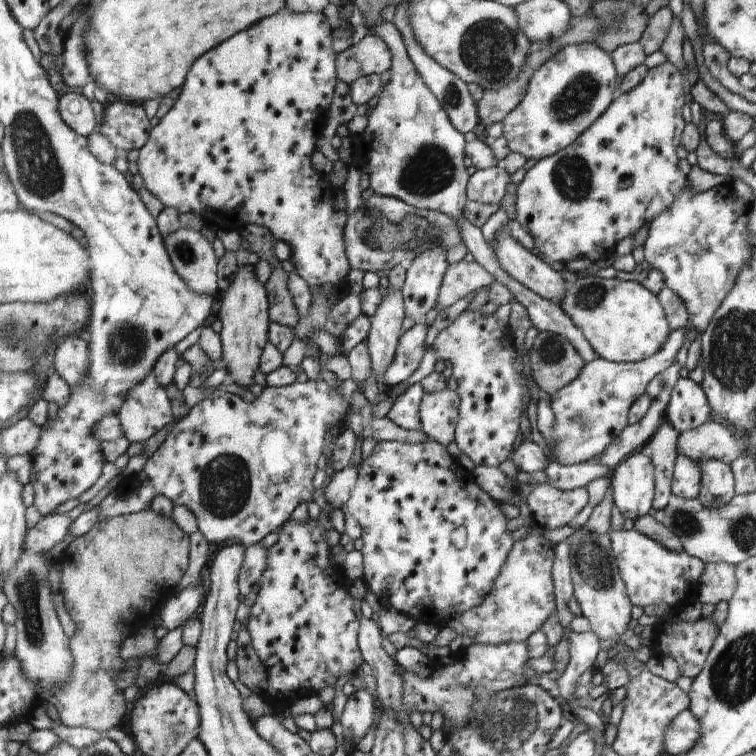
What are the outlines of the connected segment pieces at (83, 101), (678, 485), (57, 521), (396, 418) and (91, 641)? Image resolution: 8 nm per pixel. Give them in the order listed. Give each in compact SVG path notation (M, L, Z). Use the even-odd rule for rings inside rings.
M71 90L61 97L61 113L64 120L82 136L90 137L96 131L98 118L94 104L80 91Z
M682 454L677 455L671 482L674 496L696 499L700 490L700 466Z
M67 513L43 517L33 529L30 529L25 552L48 552L52 550L70 534L74 522L76 520L72 520Z
M415 383L408 387L394 402L394 406L390 408L387 418L394 422L400 428L405 430L423 431L421 424L421 400L425 398L425 389L420 383Z
M150 507L143 512L128 514L125 516L114 516L114 518L108 518L108 520L102 520L99 522L98 526L94 528L87 536L82 536L77 538L71 545L67 548L66 552L63 553L62 559L60 561L61 568L61 590L65 598L65 608L71 615L74 623L77 625L77 631L74 636L71 637L71 645L73 648L74 660L76 661L77 667L74 668L74 680L56 690L54 694L50 694L48 702L52 703L59 711L61 720L60 722L68 727L89 727L98 730L99 732L107 733L114 728L120 727L120 722L122 718L126 716L126 711L128 708L128 702L126 701L126 694L124 690L118 688L116 684L116 678L119 676L120 672L127 670L128 660L122 658L120 654L122 650L122 645L126 639L133 635L136 635L140 630L144 630L150 624L153 619L159 619L163 614L163 610L166 608L168 601L176 594L178 584L182 582L182 578L186 576L186 572L189 572L191 562L192 562L192 551L193 551L193 536L190 535L175 518L170 518L166 514L161 514L157 512L156 509Z

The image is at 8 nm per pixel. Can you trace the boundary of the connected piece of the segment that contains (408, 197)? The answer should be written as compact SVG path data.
M384 20L382 24L374 27L372 32L389 45L389 51L392 53L389 82L383 86L378 103L367 118L368 124L361 136L362 142L368 148L366 150L368 164L362 170L371 176L374 194L394 197L419 209L438 211L457 221L461 240L474 256L474 260L490 271L496 281L505 284L511 294L514 294L514 298L528 310L534 328L539 332L562 334L574 344L584 362L594 360L597 354L590 346L590 342L584 338L582 330L570 320L570 316L562 310L562 307L538 296L508 276L499 265L494 248L489 245L480 227L470 223L464 216L466 182L468 182L468 172L464 168L467 145L464 135L452 126L448 115L408 58L403 38L394 23Z

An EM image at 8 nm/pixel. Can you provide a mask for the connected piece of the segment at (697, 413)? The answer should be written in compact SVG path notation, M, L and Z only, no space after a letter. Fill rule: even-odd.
M683 374L674 387L664 413L672 428L681 433L693 431L708 423L712 409L701 385Z

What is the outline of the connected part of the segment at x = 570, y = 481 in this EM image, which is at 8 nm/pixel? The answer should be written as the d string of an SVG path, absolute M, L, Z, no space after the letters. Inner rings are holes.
M552 461L544 471L548 478L546 482L564 491L586 487L594 478L609 477L610 473L609 468L606 468L604 464L590 464L589 462L562 465Z

